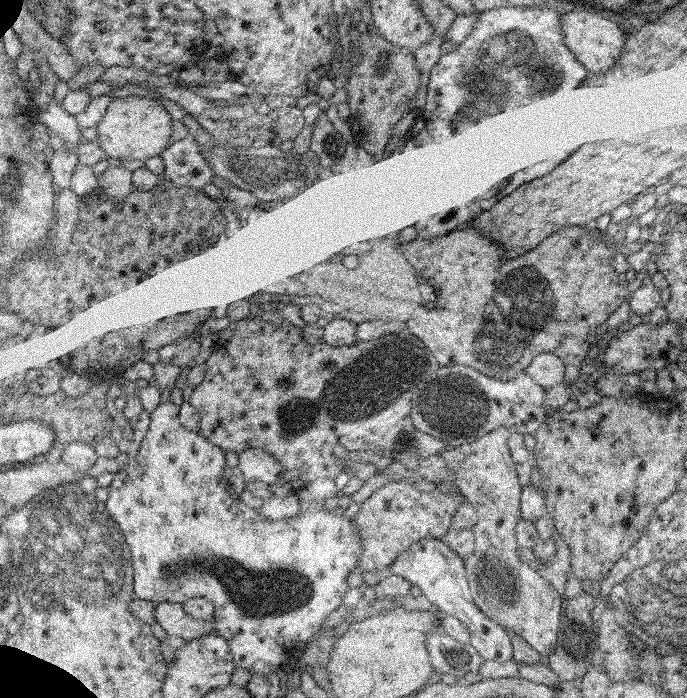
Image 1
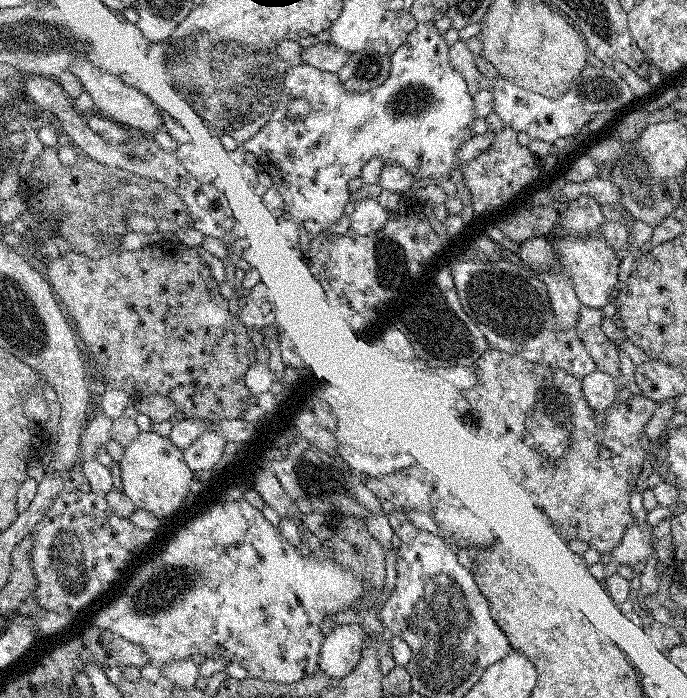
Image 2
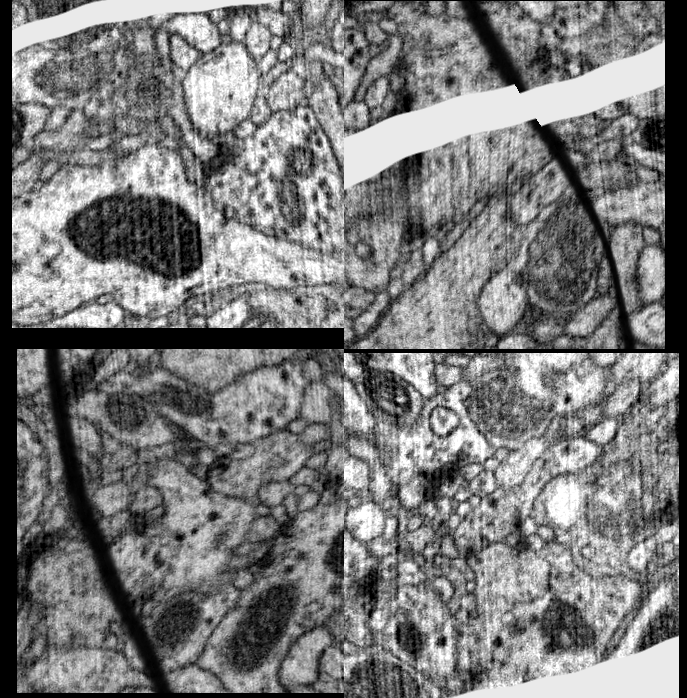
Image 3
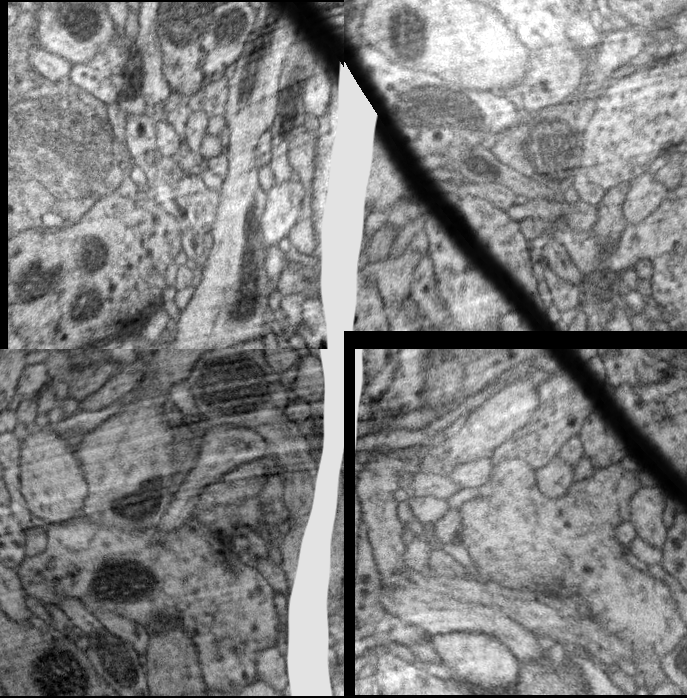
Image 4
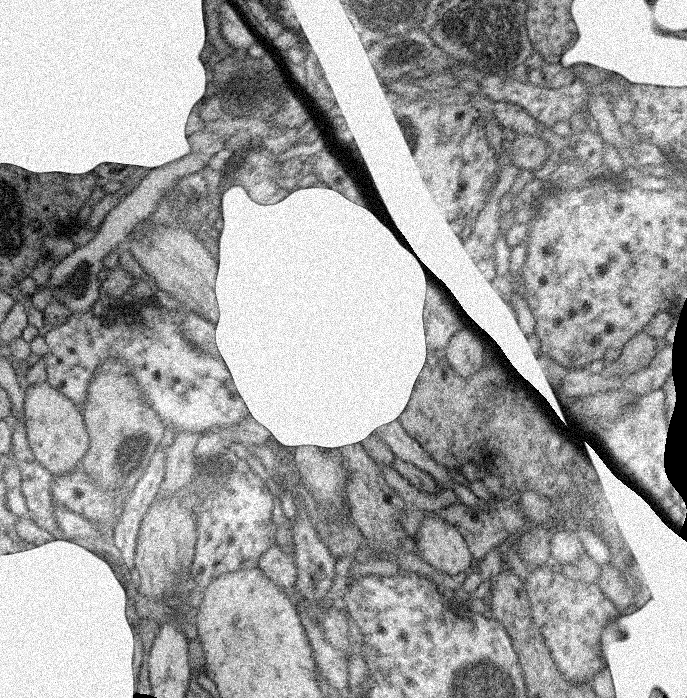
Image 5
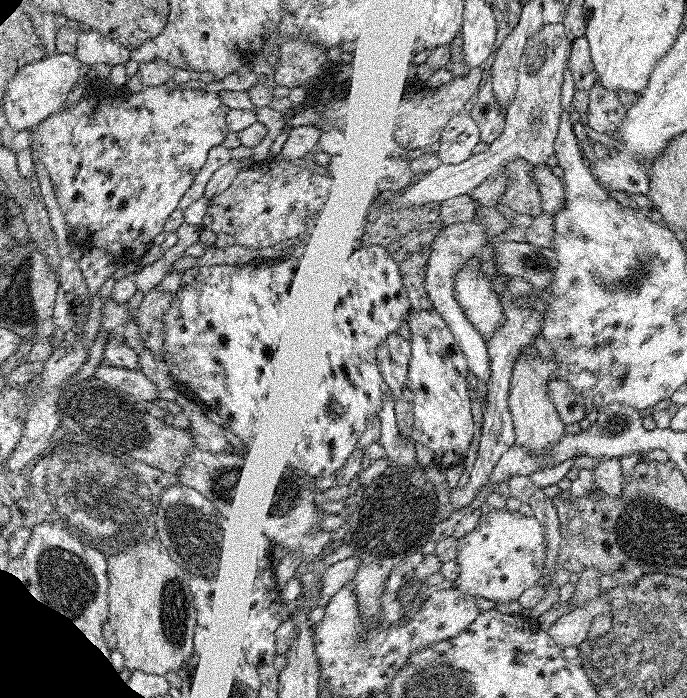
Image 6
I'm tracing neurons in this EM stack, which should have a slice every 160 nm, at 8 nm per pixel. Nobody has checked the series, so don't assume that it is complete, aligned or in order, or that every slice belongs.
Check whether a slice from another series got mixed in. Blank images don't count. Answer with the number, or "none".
none

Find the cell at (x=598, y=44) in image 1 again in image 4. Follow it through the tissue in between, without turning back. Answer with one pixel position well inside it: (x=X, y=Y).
(x=476, y=658)

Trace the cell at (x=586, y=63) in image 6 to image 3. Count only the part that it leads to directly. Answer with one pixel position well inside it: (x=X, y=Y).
(x=650, y=273)

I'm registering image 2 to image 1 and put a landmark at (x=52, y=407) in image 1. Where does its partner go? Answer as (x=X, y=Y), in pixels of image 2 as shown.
(x=153, y=202)

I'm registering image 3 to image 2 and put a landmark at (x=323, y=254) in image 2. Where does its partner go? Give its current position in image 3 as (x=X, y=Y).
(x=398, y=561)

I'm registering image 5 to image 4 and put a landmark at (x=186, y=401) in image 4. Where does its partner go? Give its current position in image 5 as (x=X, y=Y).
(x=157, y=316)

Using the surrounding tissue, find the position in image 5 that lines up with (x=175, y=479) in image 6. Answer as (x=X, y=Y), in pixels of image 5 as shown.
(x=413, y=23)

